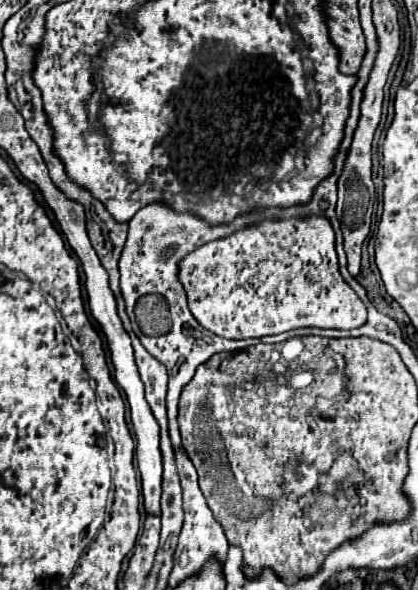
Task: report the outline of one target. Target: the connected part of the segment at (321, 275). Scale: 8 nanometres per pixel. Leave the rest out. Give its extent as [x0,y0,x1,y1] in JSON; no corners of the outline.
[179,217,365,339]

